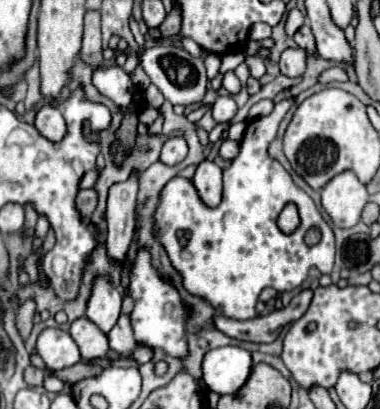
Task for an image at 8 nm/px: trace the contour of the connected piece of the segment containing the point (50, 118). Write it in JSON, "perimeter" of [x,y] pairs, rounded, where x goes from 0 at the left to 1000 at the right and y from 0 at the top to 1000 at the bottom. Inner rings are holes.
{"perimeter":[[[113,254],[97,274],[92,313],[134,347],[161,347],[171,333],[171,289],[161,279],[161,264],[145,264],[134,254]]]}

